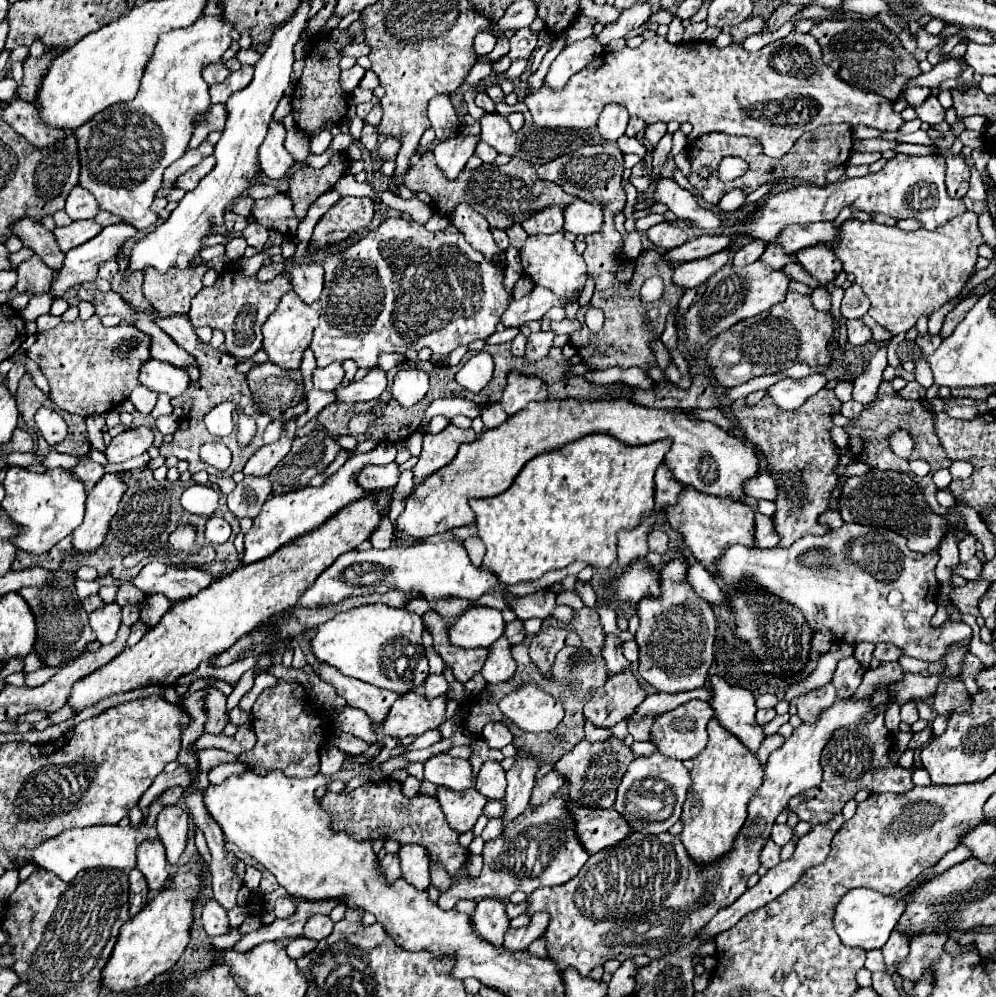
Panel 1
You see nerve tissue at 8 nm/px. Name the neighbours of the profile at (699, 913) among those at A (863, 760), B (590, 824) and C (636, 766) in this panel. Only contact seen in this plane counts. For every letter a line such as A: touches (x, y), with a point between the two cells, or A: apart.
A: touches (821, 755)
B: touches (612, 845)
C: touches (650, 833)

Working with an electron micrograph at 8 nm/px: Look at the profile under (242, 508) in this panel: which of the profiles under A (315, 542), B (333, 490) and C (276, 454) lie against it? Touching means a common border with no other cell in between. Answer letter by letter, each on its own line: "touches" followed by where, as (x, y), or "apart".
A: apart
B: touches (261, 506)
C: touches (257, 475)

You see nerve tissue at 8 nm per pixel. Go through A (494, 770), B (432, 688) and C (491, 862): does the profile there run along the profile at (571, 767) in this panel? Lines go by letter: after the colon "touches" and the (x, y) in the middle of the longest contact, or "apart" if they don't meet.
A: apart
B: apart
C: touches (567, 792)

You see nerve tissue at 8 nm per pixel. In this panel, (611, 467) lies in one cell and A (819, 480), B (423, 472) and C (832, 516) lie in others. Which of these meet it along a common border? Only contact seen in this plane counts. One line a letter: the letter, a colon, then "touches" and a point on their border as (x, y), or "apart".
A: apart
B: apart
C: apart

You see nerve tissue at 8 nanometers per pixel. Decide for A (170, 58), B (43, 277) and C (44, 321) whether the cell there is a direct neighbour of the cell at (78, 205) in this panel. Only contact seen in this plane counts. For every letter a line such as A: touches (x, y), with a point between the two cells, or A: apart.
A: touches (91, 193)
B: apart
C: apart

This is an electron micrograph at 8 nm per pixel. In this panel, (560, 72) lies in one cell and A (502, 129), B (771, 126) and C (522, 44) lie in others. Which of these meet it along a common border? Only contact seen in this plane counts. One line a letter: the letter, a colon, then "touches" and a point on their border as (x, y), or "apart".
A: apart
B: touches (572, 75)
C: apart

